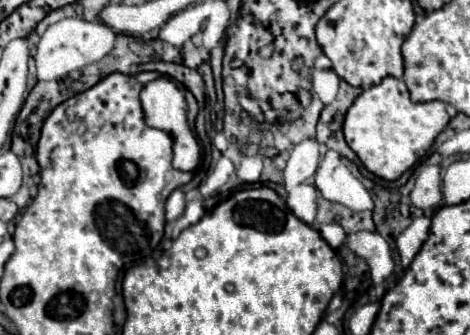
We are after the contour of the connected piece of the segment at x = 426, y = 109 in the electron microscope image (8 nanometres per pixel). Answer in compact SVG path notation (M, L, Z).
M384 77L382 83L362 91L352 103L344 121L344 137L348 147L360 157L370 173L386 181L394 181L428 153L448 121L450 115L446 113L446 103L414 103L410 101L408 87L402 79Z

